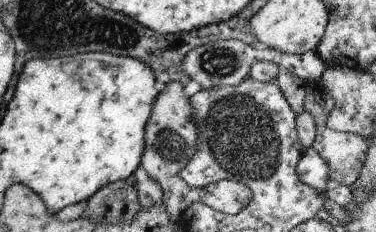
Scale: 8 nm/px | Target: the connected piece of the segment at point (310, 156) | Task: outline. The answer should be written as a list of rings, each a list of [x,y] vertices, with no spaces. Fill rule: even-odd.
[[[313,147],[303,151],[301,161],[297,163],[297,175],[303,185],[309,185],[317,191],[327,191],[331,187],[331,181],[329,181],[331,169]]]

